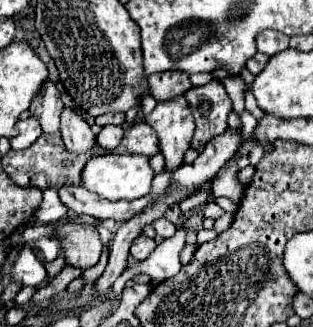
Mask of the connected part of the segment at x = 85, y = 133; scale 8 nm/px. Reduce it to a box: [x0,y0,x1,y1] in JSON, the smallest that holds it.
[61,107,95,153]

